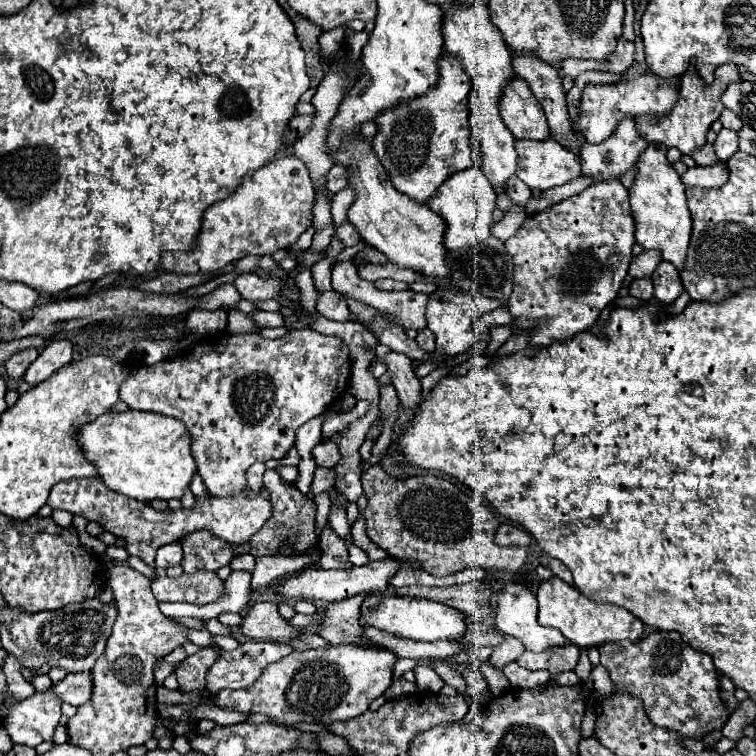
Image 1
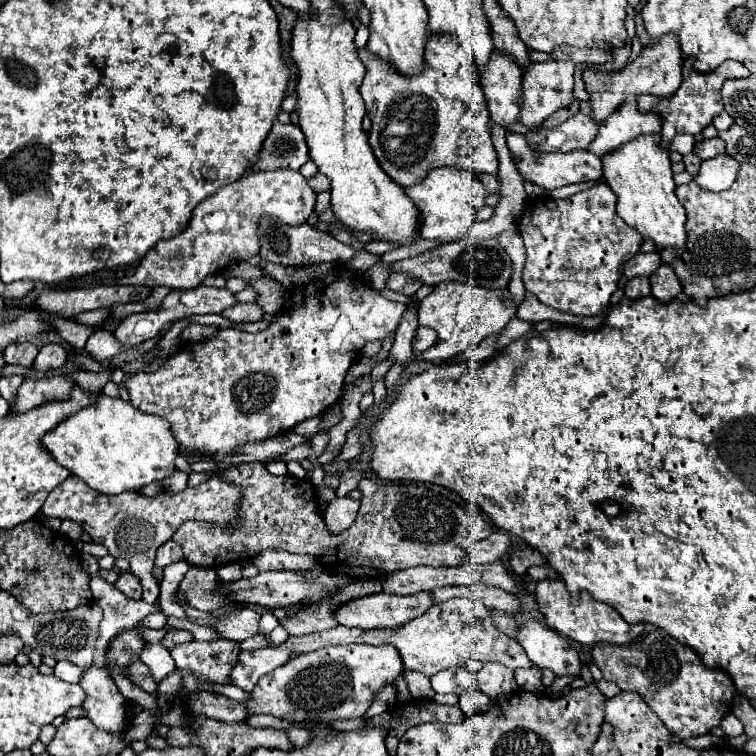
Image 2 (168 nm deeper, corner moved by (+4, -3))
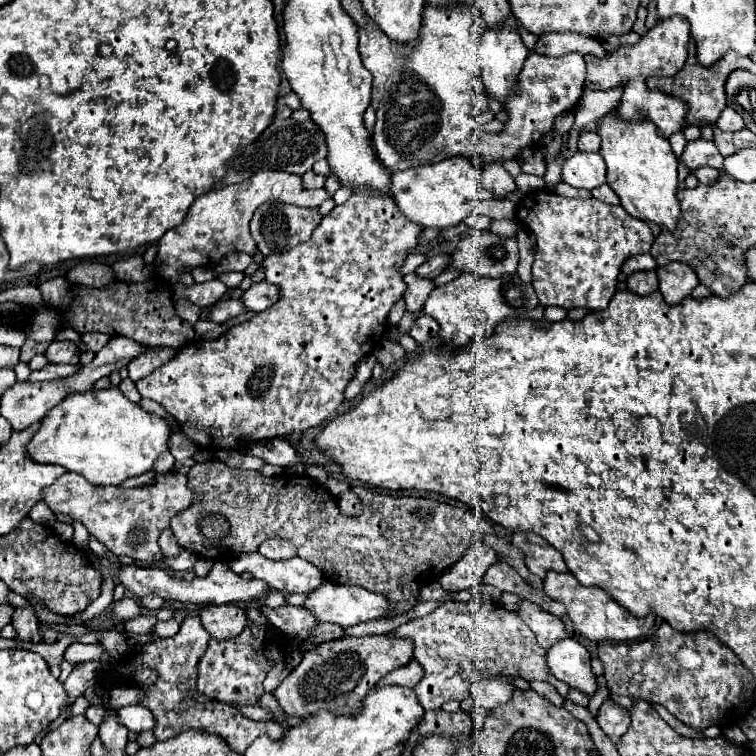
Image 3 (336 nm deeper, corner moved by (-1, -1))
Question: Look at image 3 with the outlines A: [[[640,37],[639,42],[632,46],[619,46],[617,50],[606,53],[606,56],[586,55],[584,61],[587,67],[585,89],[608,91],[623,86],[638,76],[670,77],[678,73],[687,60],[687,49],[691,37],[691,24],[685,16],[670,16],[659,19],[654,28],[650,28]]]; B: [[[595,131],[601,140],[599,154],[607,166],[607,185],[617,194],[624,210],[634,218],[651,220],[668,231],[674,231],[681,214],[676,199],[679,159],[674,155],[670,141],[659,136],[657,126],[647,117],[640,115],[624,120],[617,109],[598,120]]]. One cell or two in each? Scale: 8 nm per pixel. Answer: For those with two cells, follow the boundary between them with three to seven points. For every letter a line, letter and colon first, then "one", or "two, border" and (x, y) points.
A: one
B: one

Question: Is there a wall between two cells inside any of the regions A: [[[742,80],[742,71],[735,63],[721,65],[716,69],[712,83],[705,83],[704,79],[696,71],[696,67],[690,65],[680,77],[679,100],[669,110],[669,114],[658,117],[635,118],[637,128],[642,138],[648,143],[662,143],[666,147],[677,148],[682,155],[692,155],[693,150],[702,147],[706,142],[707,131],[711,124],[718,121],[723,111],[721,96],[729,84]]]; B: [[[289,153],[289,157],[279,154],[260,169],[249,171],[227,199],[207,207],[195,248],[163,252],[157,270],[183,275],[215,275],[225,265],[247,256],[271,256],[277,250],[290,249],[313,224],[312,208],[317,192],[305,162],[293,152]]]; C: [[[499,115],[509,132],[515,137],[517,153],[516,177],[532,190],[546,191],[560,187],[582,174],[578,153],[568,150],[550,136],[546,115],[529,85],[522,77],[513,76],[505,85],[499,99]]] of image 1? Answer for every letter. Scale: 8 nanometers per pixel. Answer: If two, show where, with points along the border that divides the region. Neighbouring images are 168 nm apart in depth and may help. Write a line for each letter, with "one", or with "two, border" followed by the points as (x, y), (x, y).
A: one
B: one
C: two, border (550, 136), (542, 140), (516, 140)

